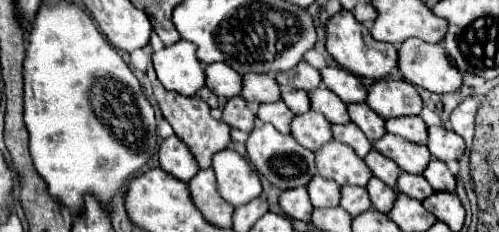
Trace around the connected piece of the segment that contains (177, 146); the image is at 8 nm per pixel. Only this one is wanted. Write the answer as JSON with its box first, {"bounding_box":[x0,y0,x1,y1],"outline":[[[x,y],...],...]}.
{"bounding_box":[157,134,199,182],"outline":[[[175,134],[161,142],[157,156],[159,156],[161,168],[167,174],[173,174],[173,178],[179,178],[181,182],[189,182],[193,174],[199,172],[199,166],[197,162],[193,162],[189,148]]]}

